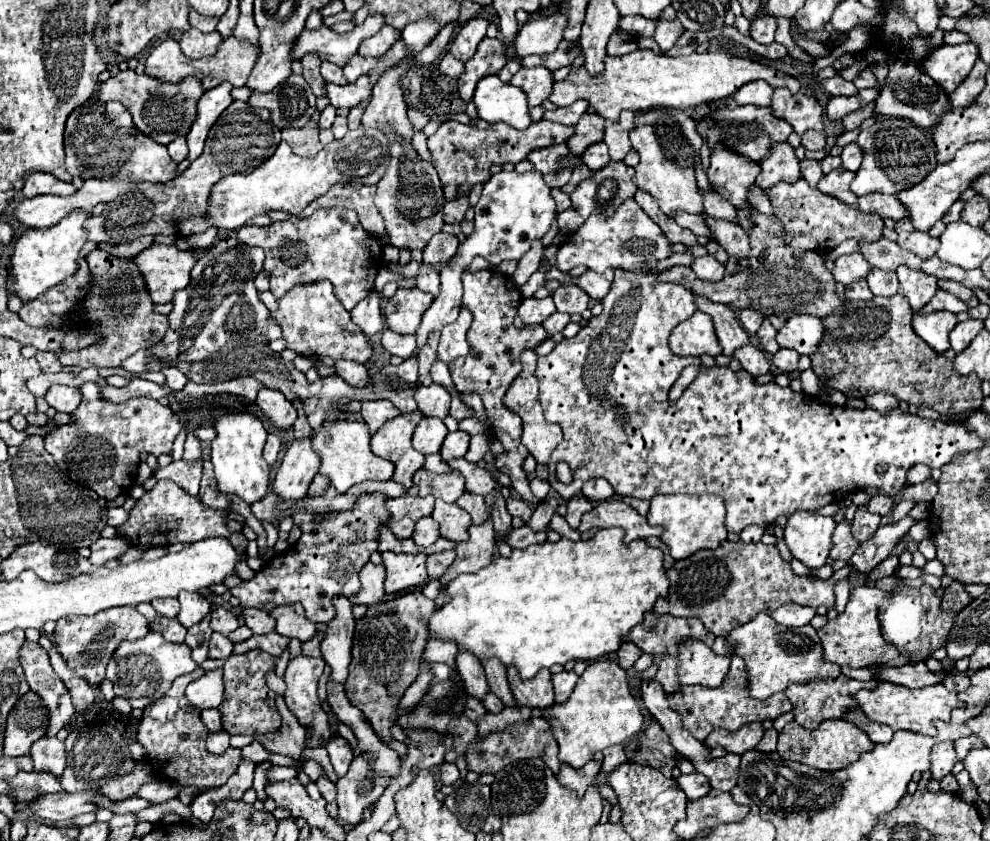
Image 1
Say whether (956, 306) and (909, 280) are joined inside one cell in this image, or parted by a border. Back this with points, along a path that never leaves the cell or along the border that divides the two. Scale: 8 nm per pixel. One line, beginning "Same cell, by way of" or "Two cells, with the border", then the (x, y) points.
Two cells, with the border (919, 314), (939, 288)

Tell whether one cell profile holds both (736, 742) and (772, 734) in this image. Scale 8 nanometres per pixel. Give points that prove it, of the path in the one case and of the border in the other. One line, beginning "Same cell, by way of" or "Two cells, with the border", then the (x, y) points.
Two cells, with the border (756, 748), (756, 745), (758, 745), (760, 739), (762, 739), (762, 737), (764, 736), (765, 731)

